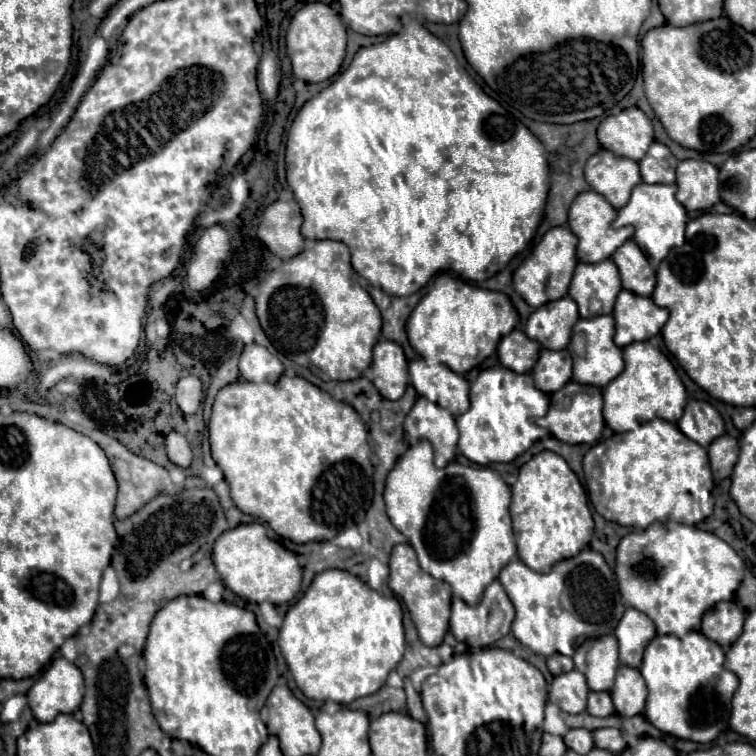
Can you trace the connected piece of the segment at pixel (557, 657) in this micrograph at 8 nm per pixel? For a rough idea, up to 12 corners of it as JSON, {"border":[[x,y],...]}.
{"border":[[563,654],[547,658],[553,676],[573,670],[573,660]]}

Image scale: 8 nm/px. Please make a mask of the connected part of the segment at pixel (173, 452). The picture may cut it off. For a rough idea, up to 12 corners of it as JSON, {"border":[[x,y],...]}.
{"border":[[169,432],[167,456],[173,464],[187,468],[191,448],[183,434]]}

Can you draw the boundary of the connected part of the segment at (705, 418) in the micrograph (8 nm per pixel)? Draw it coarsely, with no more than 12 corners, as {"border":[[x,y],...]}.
{"border":[[691,400],[677,426],[705,448],[725,432],[721,414]]}

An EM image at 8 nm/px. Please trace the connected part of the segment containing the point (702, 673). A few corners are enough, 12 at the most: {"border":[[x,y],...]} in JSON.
{"border":[[699,630],[655,636],[639,668],[645,718],[713,742],[737,676]]}

